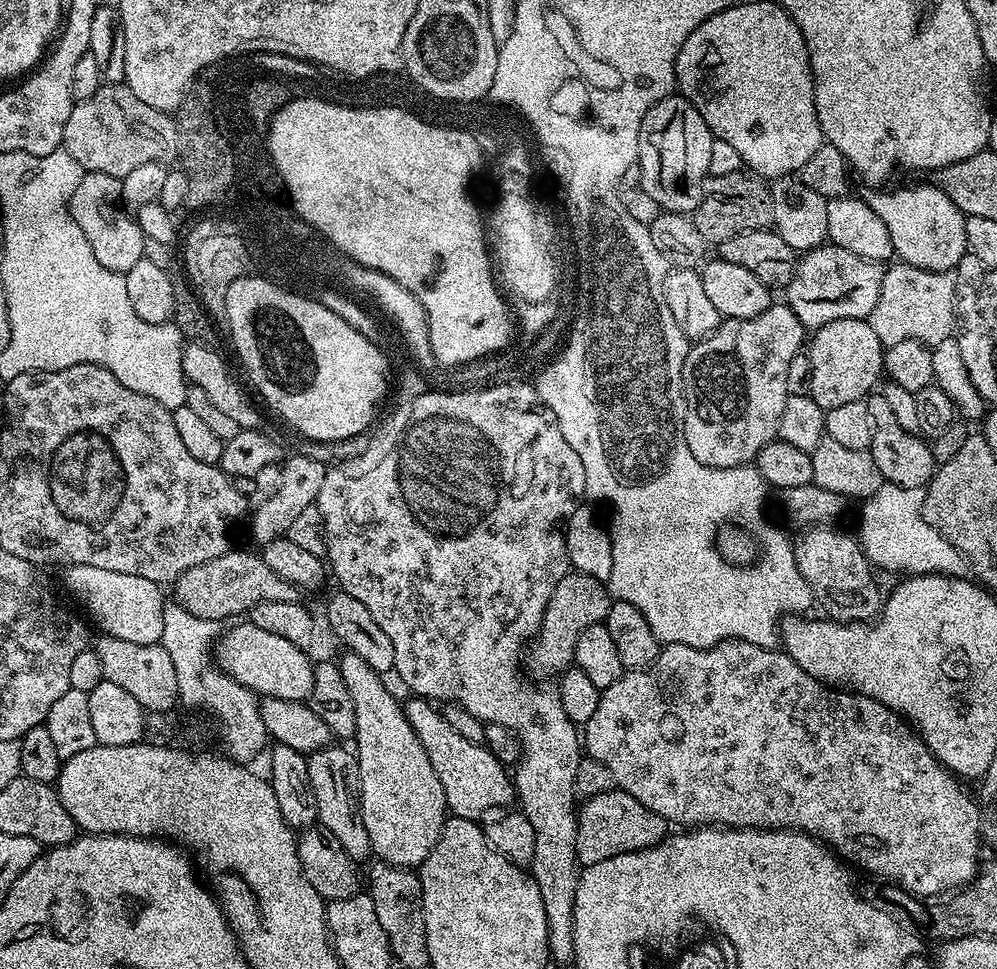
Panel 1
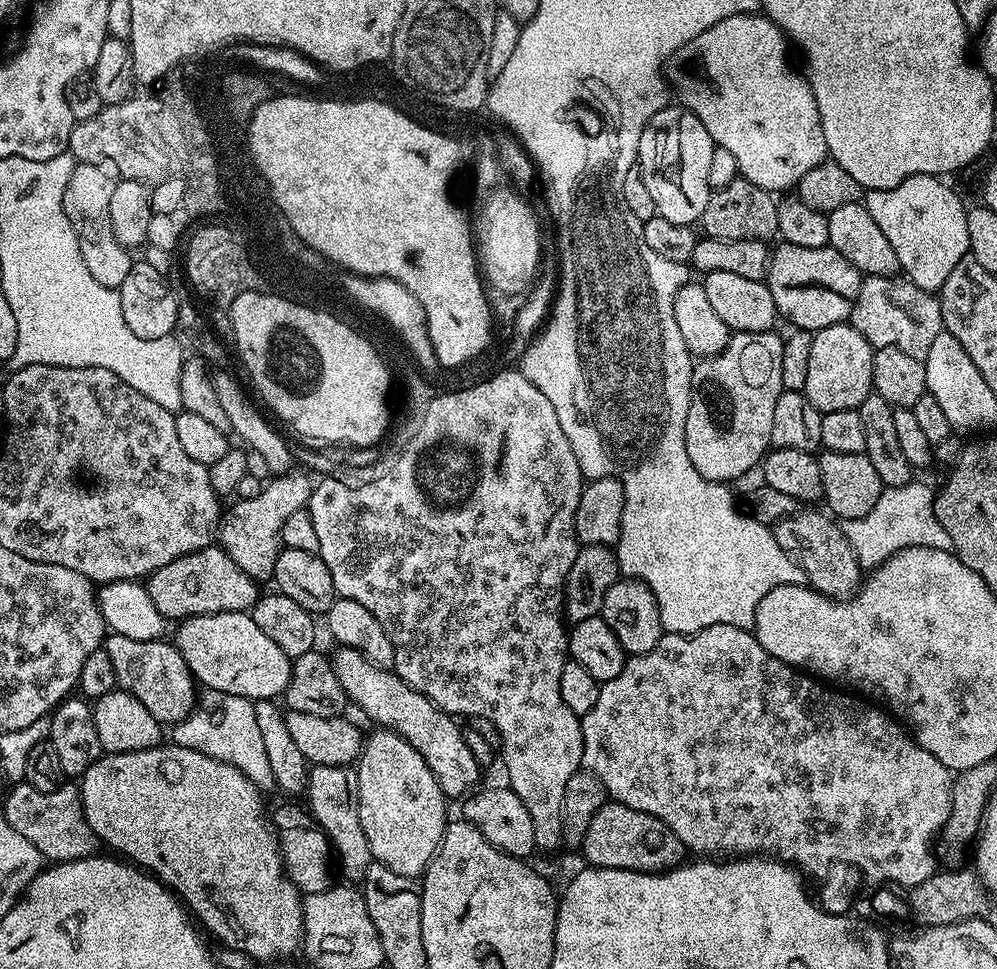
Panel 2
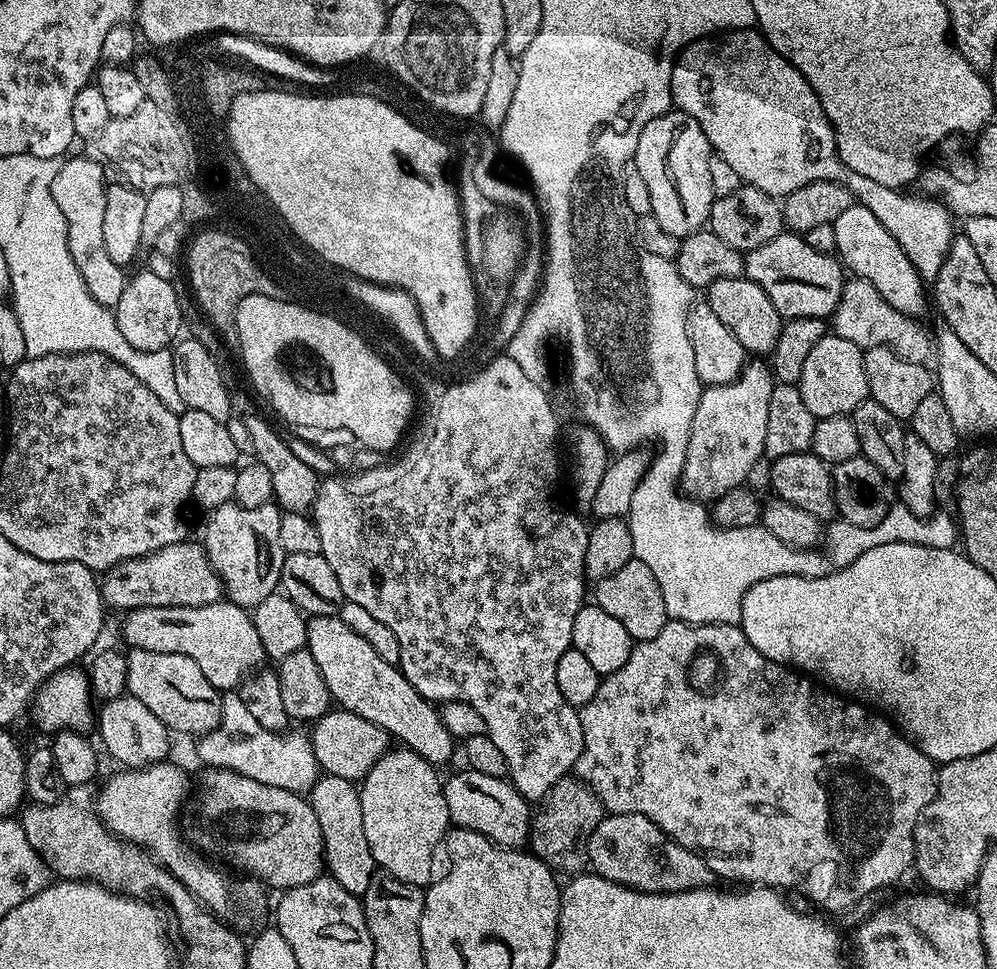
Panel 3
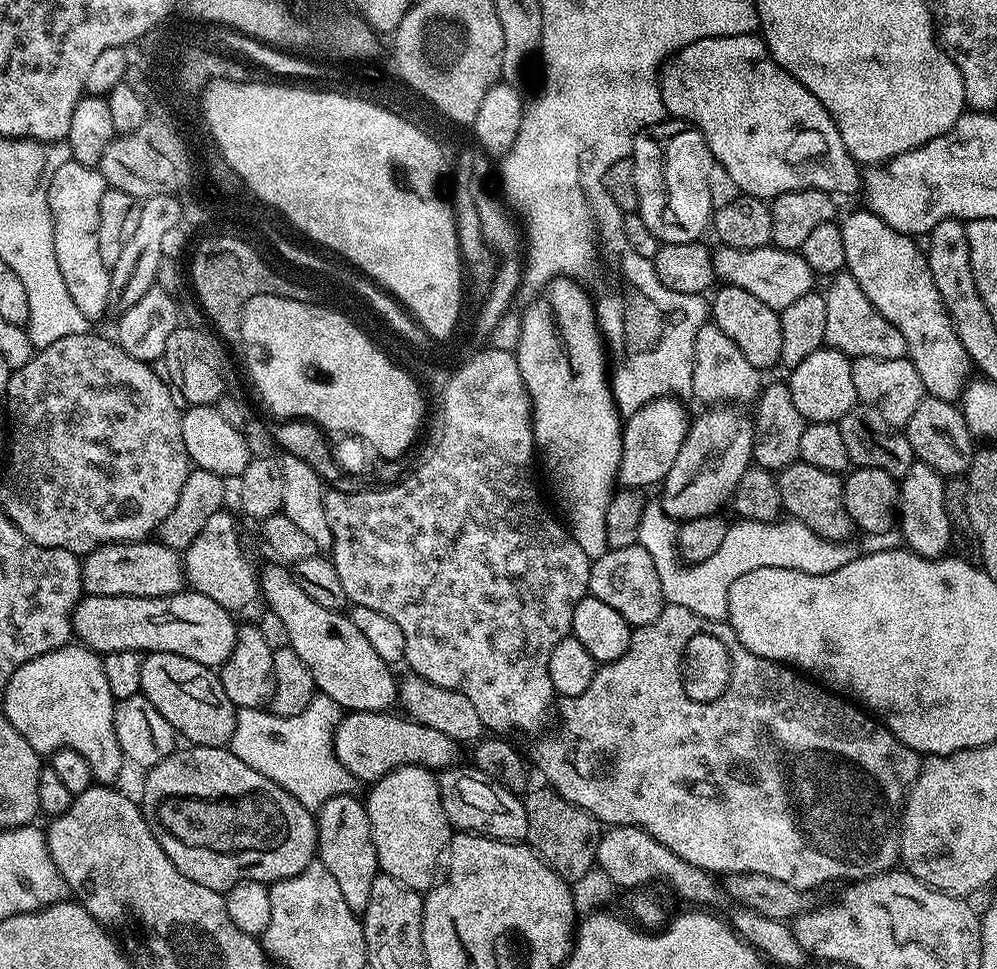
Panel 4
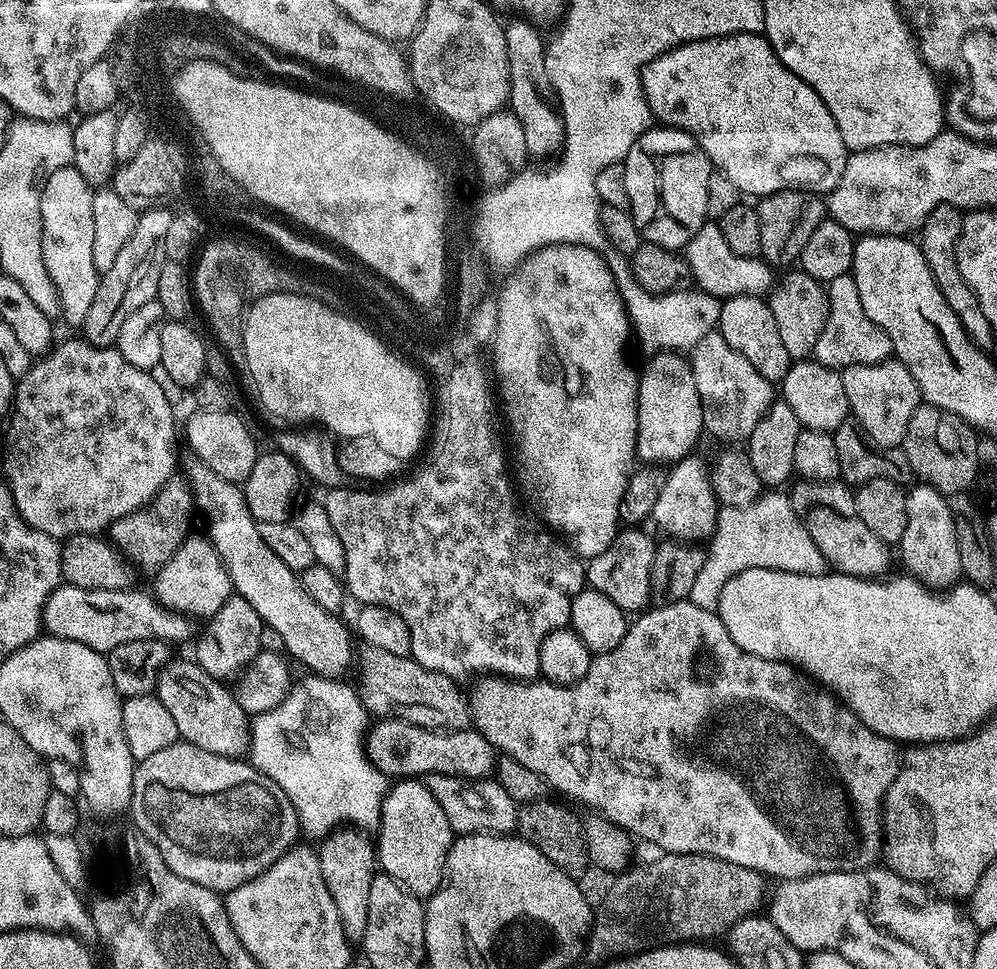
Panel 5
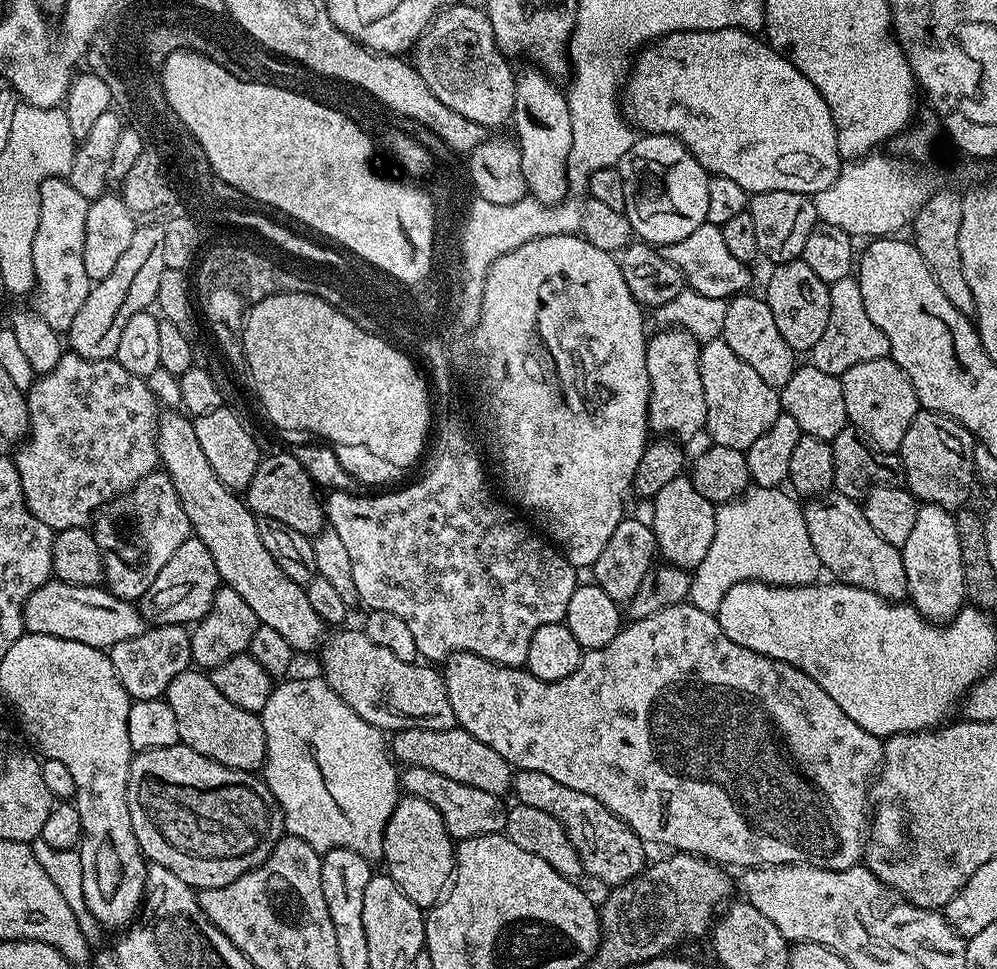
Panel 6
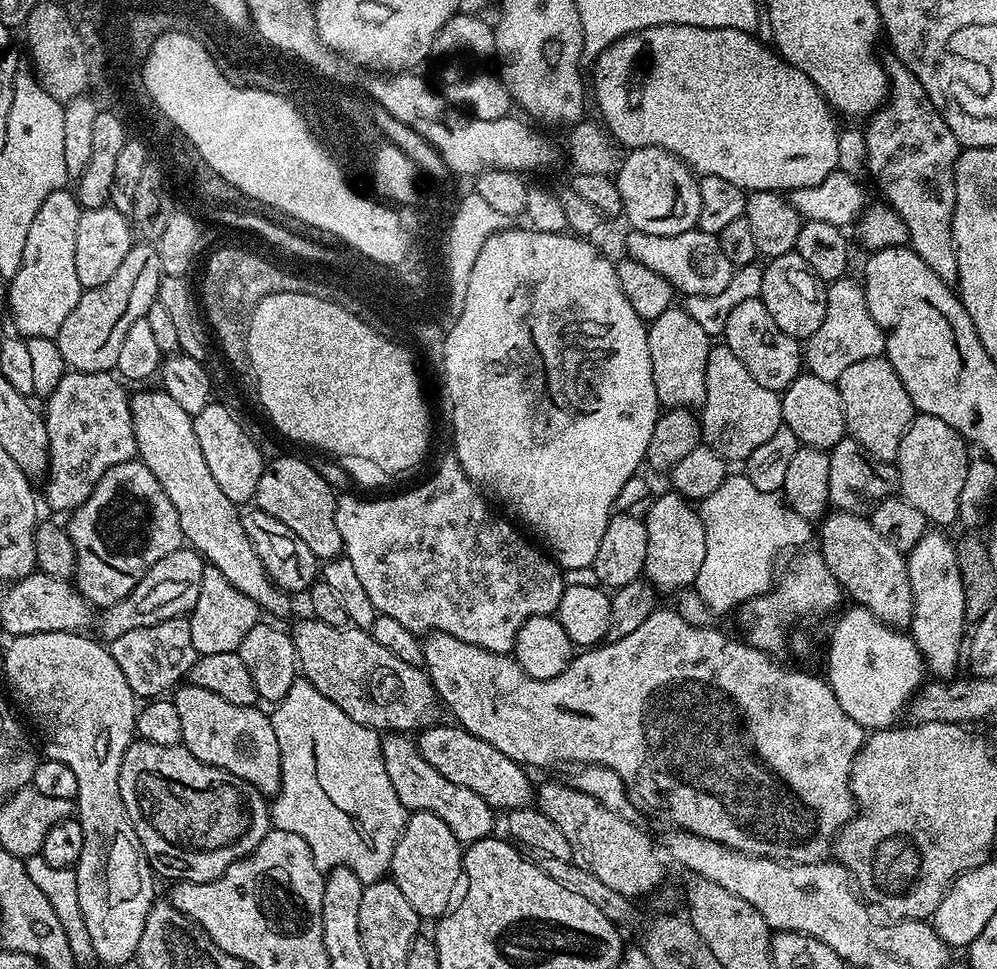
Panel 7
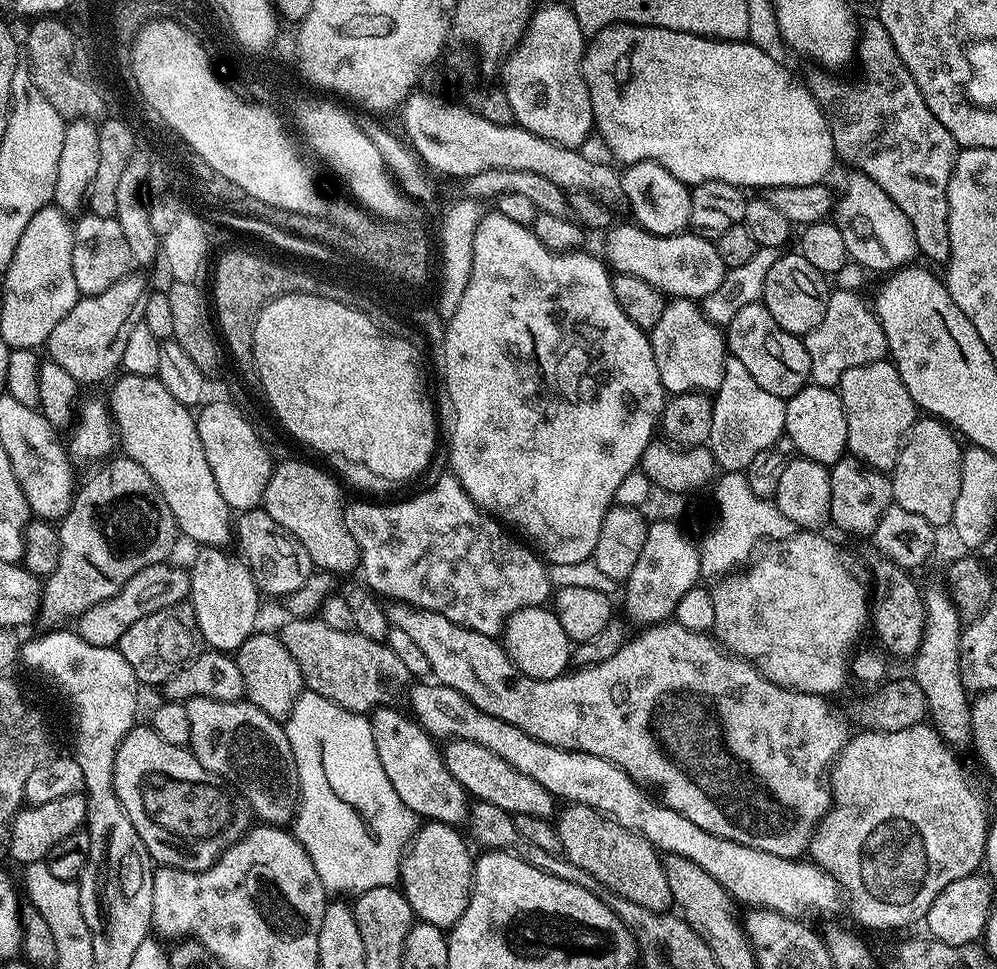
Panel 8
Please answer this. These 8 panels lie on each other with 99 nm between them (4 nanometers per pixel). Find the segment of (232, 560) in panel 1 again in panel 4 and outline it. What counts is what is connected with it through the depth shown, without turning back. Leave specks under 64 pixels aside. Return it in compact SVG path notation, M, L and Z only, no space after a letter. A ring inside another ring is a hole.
M152 543L103 544L87 553L80 561L84 592L90 596L158 598L173 596L175 592L181 591L186 584L183 555L171 543Z

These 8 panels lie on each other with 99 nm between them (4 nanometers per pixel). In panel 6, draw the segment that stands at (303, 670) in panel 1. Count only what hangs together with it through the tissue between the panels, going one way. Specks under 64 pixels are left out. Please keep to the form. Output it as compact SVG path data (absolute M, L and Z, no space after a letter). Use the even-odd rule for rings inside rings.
M53 578L34 590L25 602L24 626L34 634L66 638L70 642L82 642L86 646L107 650L126 638L142 634L146 621L133 601L114 597L104 586L67 584Z

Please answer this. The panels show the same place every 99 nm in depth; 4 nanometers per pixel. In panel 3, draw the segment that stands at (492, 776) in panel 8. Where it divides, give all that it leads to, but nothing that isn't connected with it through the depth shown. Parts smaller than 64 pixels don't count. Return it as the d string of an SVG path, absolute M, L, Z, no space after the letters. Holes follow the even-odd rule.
M330 710L316 719L310 728L310 739L319 771L353 782L363 781L366 773L390 748L389 734L382 730L382 726L366 722L366 718L358 718L358 714L343 710Z

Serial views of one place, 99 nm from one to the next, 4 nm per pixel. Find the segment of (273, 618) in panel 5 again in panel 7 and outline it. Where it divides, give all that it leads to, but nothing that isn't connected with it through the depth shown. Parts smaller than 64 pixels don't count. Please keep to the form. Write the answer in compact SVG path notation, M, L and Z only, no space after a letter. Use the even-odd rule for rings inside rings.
M163 390L133 391L130 399L139 459L144 461L150 474L158 478L162 490L166 490L166 498L174 502L185 541L211 567L217 568L232 585L242 590L242 594L246 594L257 608L265 613L273 612L276 616L286 615L292 608L288 601L291 600L289 593L276 587L266 574L258 554L254 554L254 546L246 536L246 530L242 528L241 509L232 504L230 498L222 494L218 482L214 482L210 466L206 466L206 458L202 458L202 446L198 446L198 438L194 438L192 416Z

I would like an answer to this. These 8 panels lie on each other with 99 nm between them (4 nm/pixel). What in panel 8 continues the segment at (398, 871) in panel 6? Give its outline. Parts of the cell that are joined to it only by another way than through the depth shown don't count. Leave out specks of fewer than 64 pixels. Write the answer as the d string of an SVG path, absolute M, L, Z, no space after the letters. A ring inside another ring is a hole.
M425 823L412 837L400 866L399 883L413 913L423 923L445 930L451 929L458 918L462 918L468 895L472 893L474 856L468 853L469 841L456 831L450 824Z

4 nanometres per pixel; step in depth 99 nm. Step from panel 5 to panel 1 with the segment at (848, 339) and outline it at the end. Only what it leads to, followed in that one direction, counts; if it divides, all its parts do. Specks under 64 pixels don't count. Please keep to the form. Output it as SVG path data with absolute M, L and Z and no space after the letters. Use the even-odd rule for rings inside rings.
M903 262L893 263L882 278L882 294L874 302L874 310L866 318L869 326L878 334L880 343L887 346L894 342L917 340L933 346L947 336L953 335L956 327L956 277L952 272L927 272Z

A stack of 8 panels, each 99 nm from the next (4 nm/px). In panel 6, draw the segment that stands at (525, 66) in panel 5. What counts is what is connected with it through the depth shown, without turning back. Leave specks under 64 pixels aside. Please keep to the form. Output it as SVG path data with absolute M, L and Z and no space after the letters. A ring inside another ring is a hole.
M539 70L520 72L516 77L516 110L511 123L516 124L515 139L522 154L522 178L526 178L527 195L540 204L565 203L568 182L568 159L572 149L572 123L568 97L555 88L553 81Z

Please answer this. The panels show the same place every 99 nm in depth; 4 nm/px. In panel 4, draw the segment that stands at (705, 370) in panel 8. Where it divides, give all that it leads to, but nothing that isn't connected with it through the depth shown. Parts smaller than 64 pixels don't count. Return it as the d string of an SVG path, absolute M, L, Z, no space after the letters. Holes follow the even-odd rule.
M662 396L651 400L649 404L638 409L627 417L622 424L622 458L620 459L619 483L628 490L645 490L651 484L663 485L666 474L670 474L670 466L674 466L674 458L678 458L678 450L682 450L682 442L686 442L686 434L690 423L690 415L683 408L679 399Z

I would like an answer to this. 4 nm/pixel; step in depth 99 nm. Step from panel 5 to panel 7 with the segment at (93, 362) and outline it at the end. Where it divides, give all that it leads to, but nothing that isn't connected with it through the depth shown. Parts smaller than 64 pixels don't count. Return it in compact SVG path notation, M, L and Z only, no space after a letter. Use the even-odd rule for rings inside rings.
M65 371L58 382L54 394L46 397L48 409L43 409L42 415L46 434L48 435L48 465L42 500L56 512L71 514L82 506L86 498L94 490L95 484L106 470L119 463L125 463L137 455L136 435L132 421L132 401L129 389L124 389L119 375L112 372L74 372Z

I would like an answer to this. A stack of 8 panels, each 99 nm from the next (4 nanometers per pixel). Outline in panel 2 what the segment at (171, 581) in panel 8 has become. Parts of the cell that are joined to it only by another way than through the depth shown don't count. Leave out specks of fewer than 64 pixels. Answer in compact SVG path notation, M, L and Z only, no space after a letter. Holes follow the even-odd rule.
M293 470L287 474L277 475L263 485L258 498L237 499L232 509L223 513L218 529L218 544L224 552L258 582L267 581L274 570L274 562L281 550L280 535L286 518L294 510L306 507L314 487L309 473L304 470Z

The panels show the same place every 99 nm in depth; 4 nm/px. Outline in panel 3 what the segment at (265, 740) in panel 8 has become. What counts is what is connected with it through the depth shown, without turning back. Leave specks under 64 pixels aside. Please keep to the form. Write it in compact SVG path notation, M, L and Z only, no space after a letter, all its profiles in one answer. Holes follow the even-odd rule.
M133 648L127 653L126 682L128 683L127 695L138 698L152 713L162 718L162 722L173 733L185 732L191 738L199 738L206 732L213 732L220 721L222 696L216 687L202 674L202 670L186 654L162 654L154 650Z

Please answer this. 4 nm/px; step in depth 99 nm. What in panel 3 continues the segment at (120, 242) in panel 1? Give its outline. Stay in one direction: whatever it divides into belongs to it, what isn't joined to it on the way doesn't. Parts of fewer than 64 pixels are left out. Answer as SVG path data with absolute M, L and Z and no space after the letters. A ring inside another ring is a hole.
M87 154L71 156L61 163L58 174L54 174L52 197L54 202L58 202L58 210L62 210L62 218L66 218L66 242L69 244L70 257L86 289L96 302L112 310L118 298L122 298L126 272L121 265L111 260L102 239L102 221L106 210L104 168Z

